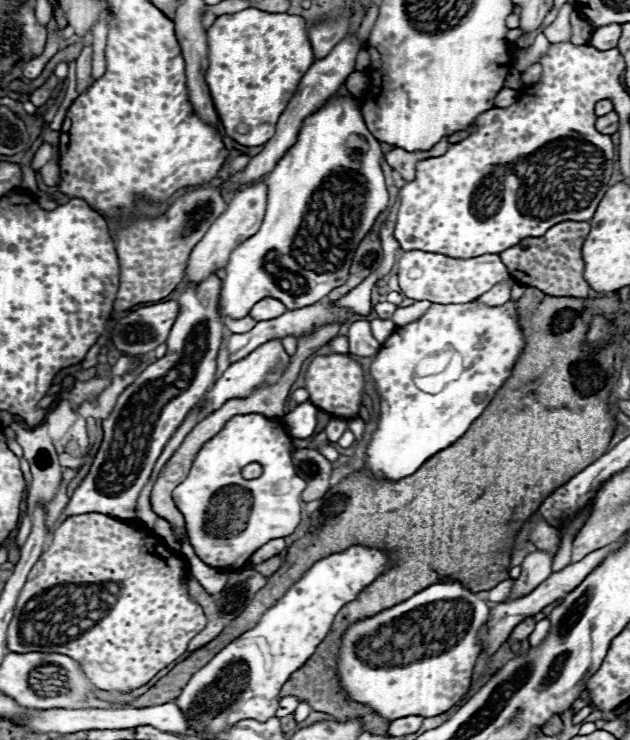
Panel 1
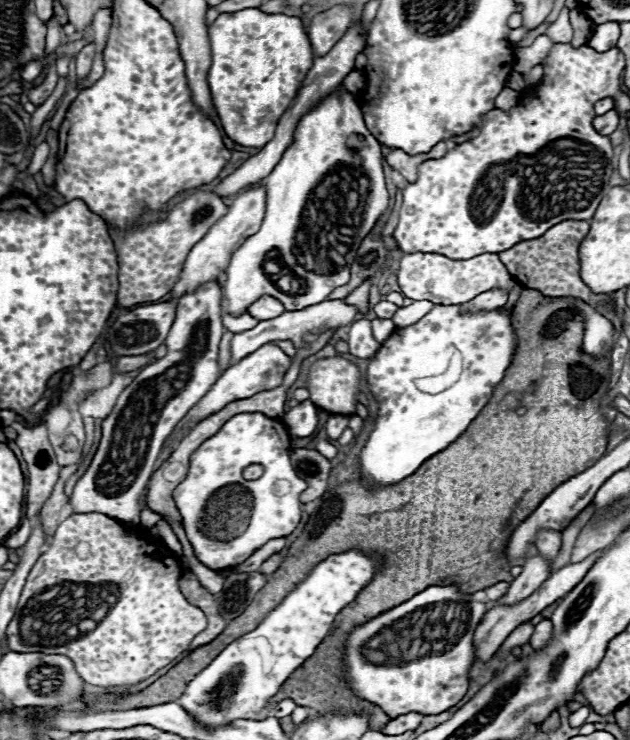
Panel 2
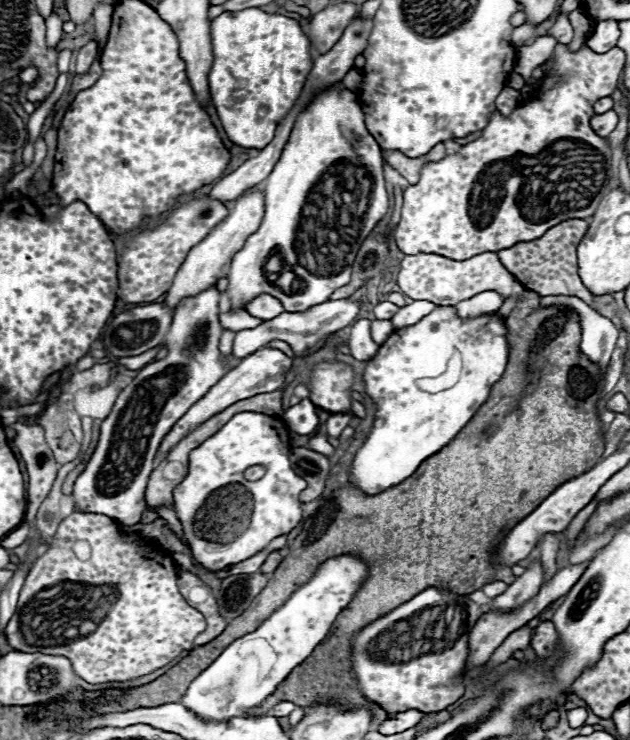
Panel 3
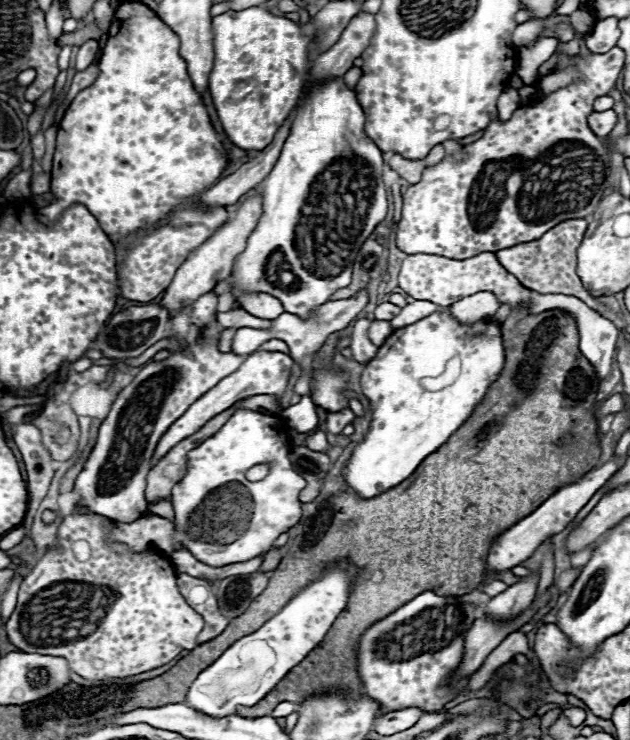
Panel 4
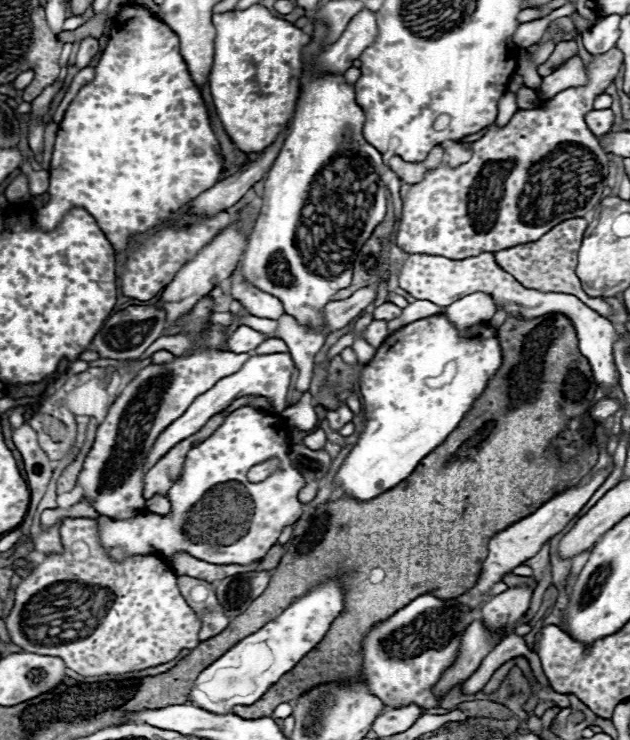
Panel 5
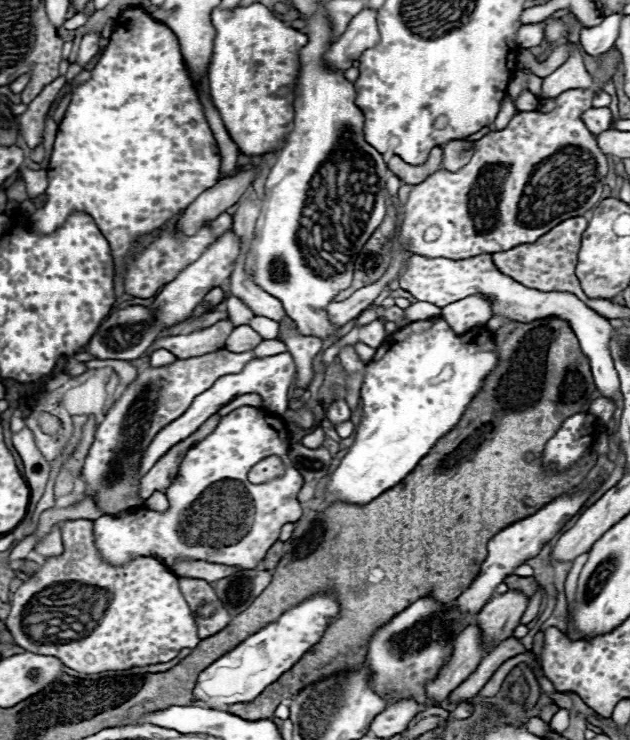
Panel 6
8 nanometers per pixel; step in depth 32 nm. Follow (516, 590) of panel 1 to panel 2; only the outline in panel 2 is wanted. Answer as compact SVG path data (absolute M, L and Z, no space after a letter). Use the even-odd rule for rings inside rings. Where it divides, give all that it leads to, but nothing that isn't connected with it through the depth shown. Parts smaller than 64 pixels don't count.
M542 556L526 558L526 564L522 568L522 574L510 584L508 592L500 600L496 600L496 606L512 606L516 602L522 602L524 598L528 598L528 594L534 594L548 578L548 566Z

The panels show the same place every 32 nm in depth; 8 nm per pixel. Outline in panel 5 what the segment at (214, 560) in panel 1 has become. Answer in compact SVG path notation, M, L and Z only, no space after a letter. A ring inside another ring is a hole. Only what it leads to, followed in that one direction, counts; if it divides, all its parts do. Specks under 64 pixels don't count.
M250 406L234 410L212 436L188 452L182 476L168 490L172 504L170 514L160 516L140 510L140 514L128 520L100 516L98 534L102 548L114 560L136 554L156 554L170 564L172 556L180 552L210 564L248 566L262 560L276 544L282 528L298 522L302 516L298 492L304 488L304 478L292 466L288 448L288 426L280 416ZM268 458L278 458L282 470L264 482L248 482L246 472ZM230 480L240 482L244 488L214 488Z

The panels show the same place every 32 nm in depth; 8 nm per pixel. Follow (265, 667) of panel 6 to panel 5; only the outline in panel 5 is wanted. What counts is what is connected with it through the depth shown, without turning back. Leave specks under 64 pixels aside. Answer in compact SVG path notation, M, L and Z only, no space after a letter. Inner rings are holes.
M328 580L316 586L294 604L290 604L278 618L274 618L248 638L240 640L206 670L202 670L192 686L190 704L218 714L232 712L236 704L254 704L272 684L276 684L288 670L292 670L324 638L326 630L340 614L340 610L340 584L336 580Z

